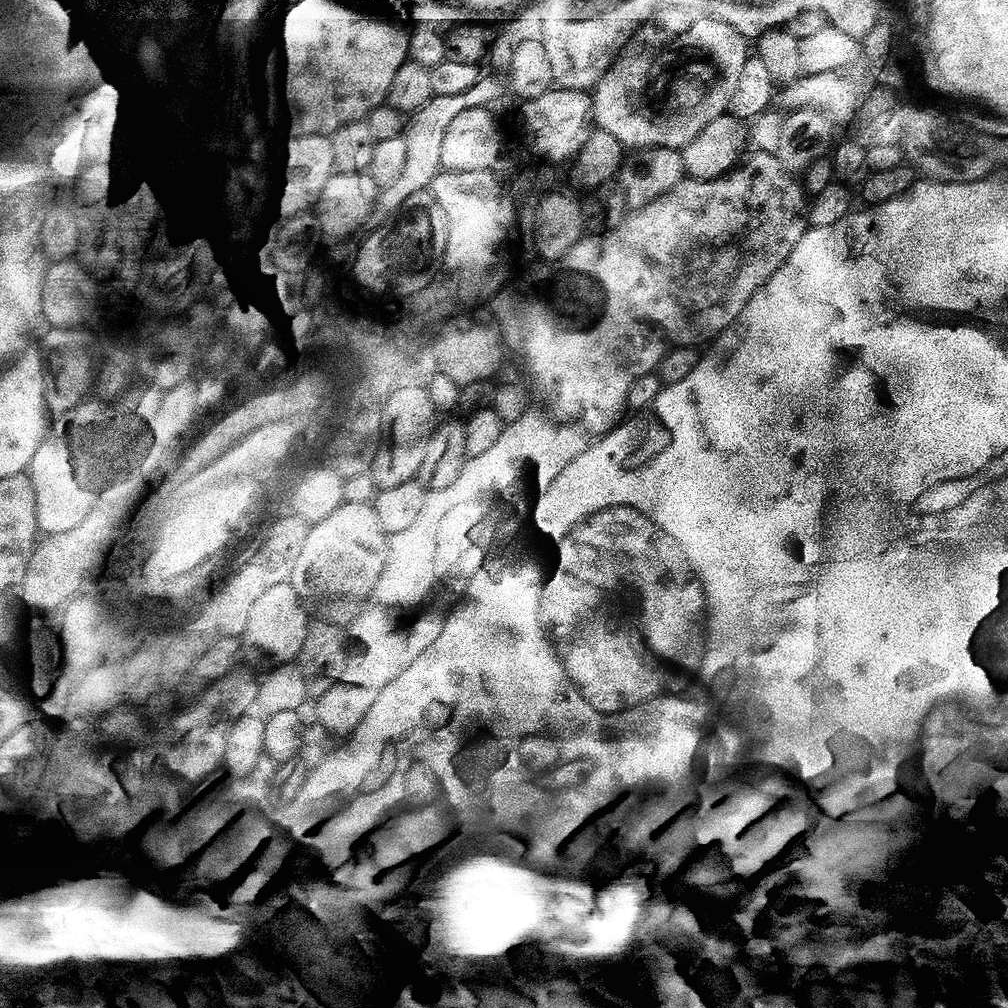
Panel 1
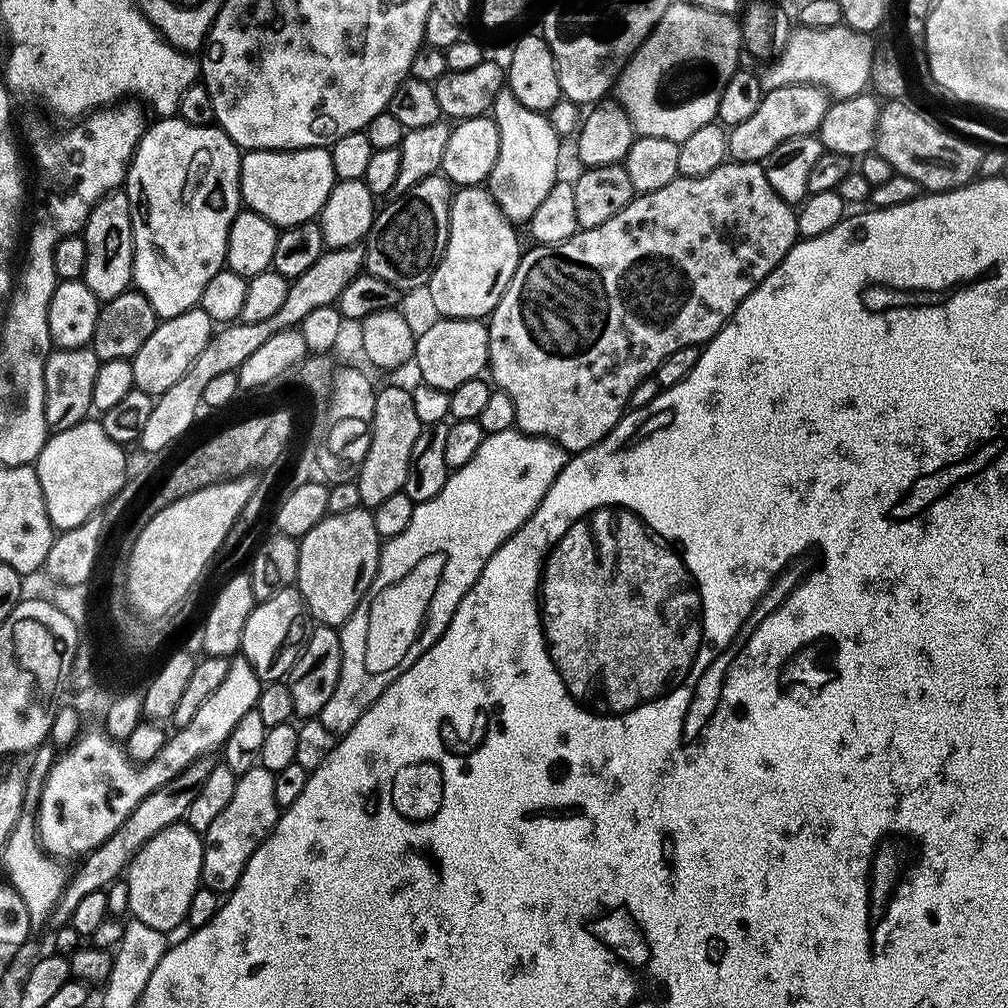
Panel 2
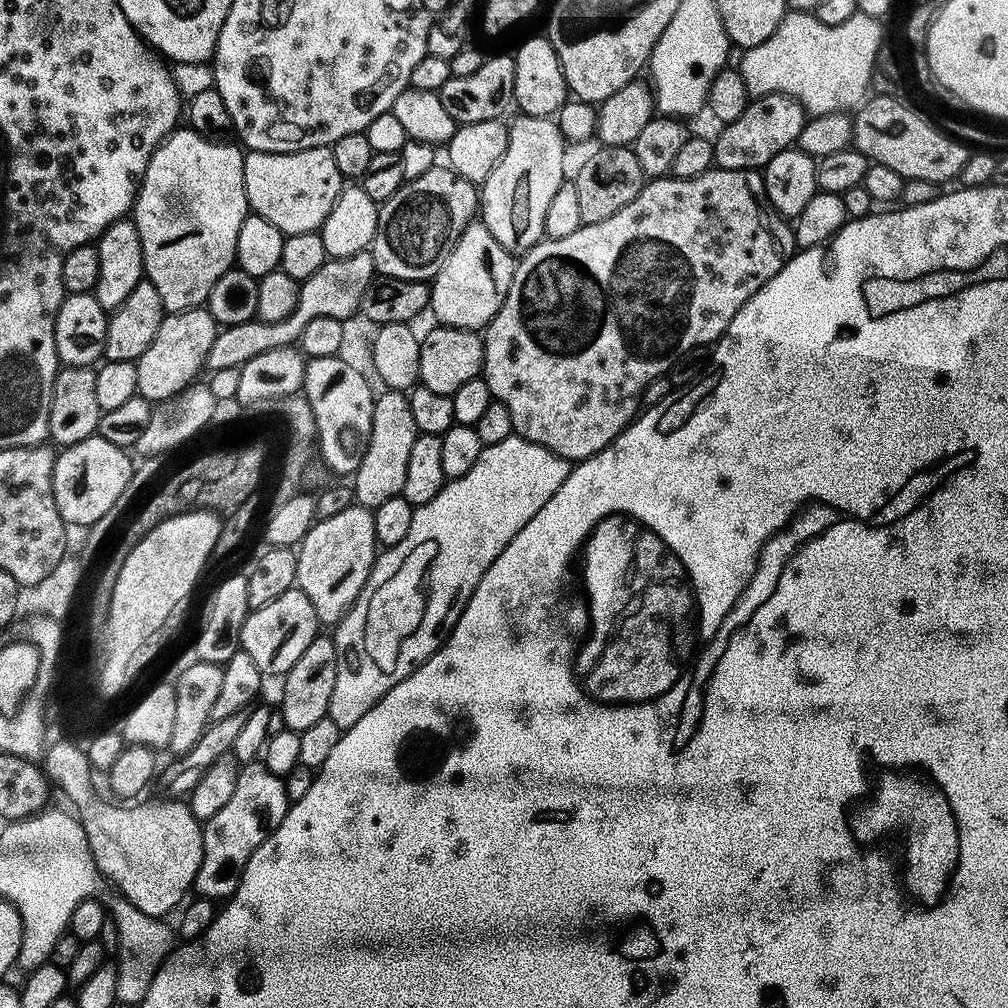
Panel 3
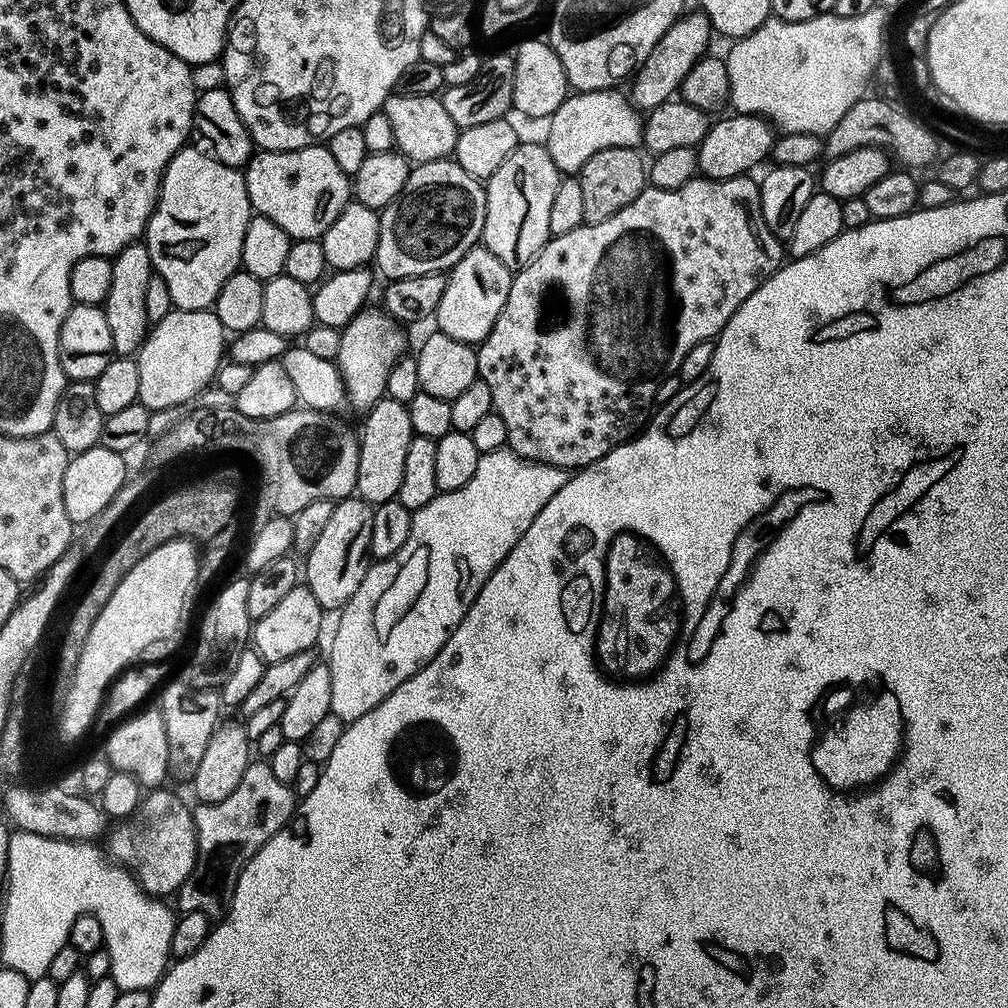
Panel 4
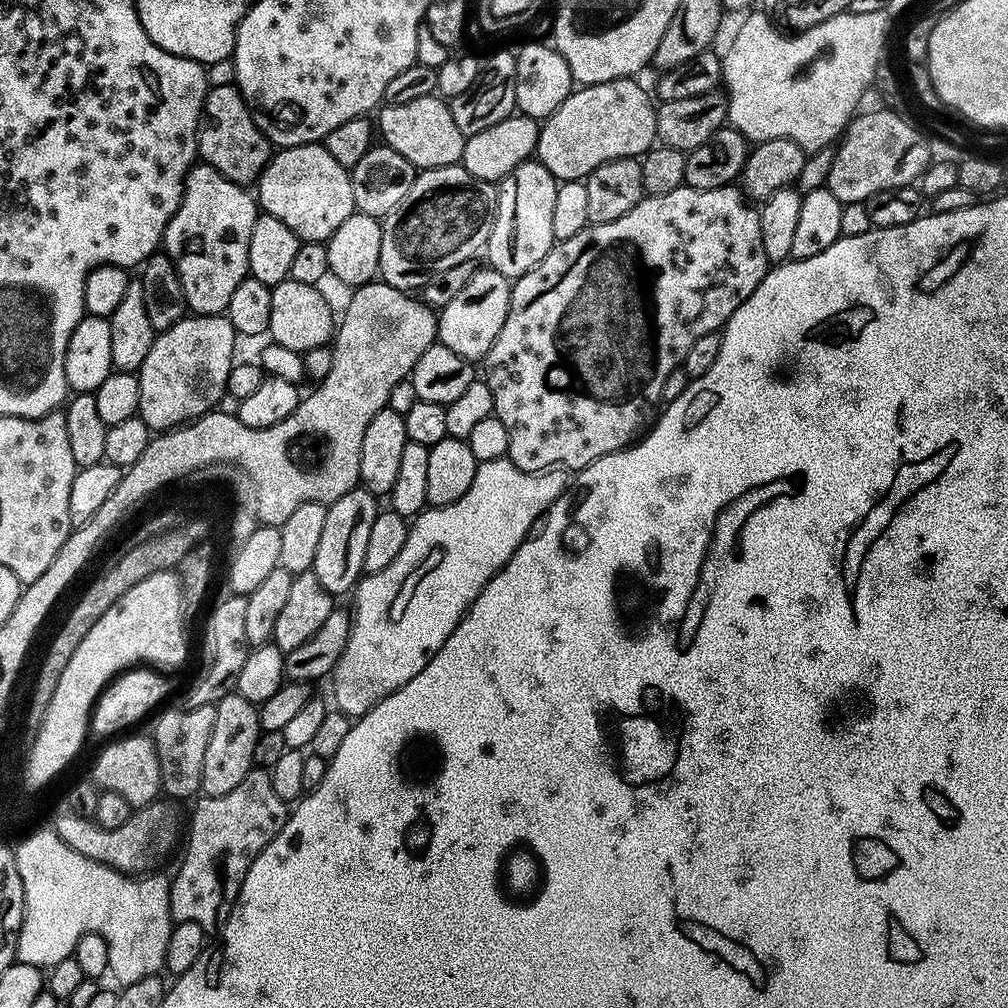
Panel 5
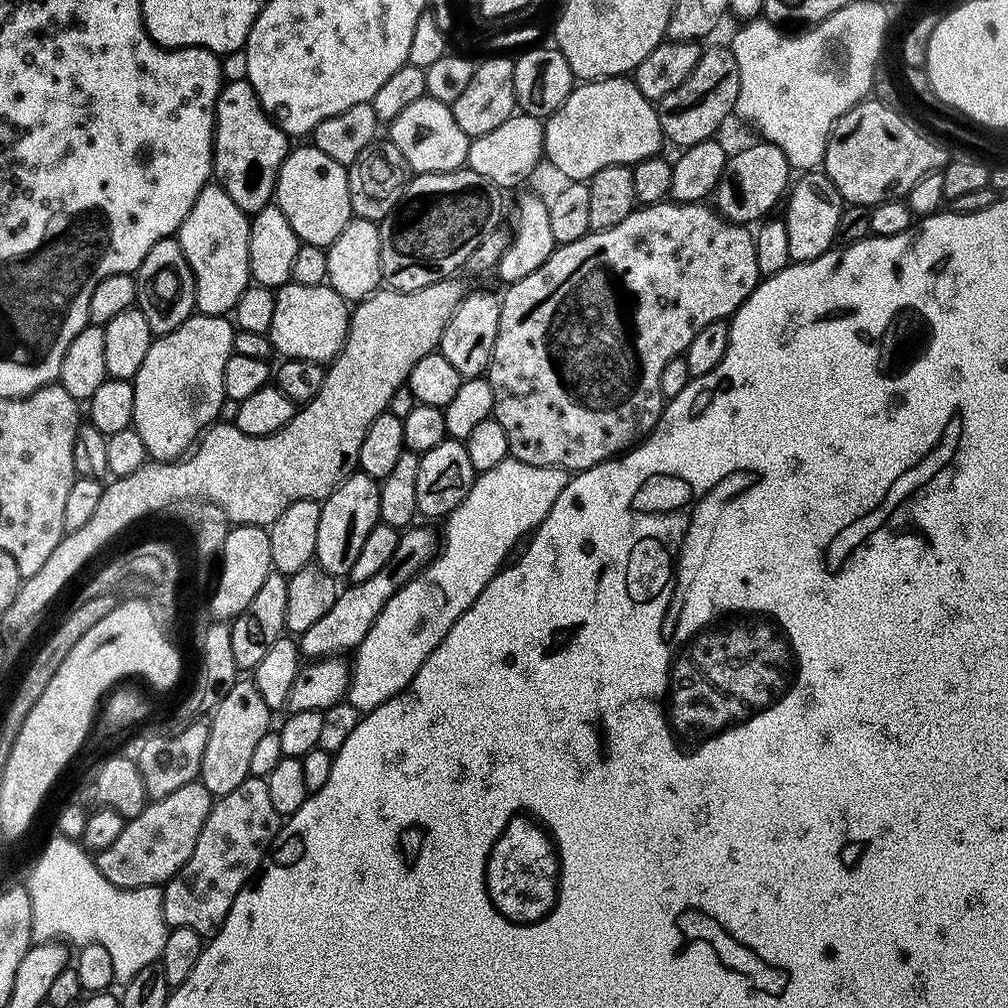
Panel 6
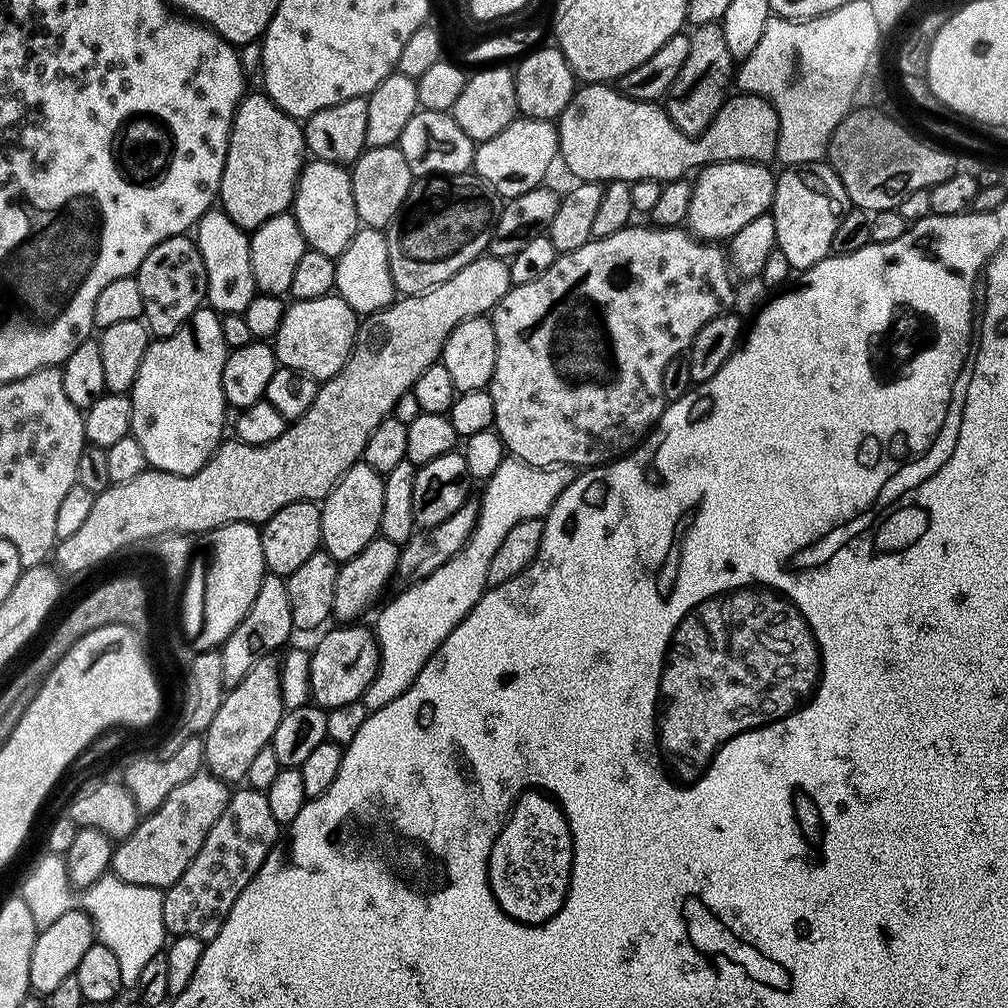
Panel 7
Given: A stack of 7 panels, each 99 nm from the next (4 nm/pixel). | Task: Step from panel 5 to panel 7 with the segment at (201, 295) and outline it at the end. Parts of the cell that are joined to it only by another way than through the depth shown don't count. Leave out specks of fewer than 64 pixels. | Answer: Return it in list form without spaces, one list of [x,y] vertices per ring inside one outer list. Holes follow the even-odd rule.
[[[209,210],[194,229],[196,249],[202,254],[202,262],[208,275],[207,303],[213,312],[245,313],[258,289],[250,270],[250,236],[239,228],[223,210]]]

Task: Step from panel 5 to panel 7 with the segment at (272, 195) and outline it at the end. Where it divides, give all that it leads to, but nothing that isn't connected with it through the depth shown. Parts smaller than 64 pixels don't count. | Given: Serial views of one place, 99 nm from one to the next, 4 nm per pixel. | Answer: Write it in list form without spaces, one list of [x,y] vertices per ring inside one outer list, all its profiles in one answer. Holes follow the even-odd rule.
[[[309,159],[300,171],[296,183],[296,196],[290,209],[296,217],[298,226],[304,235],[304,243],[309,249],[335,258],[350,246],[354,234],[361,227],[354,206],[352,173],[343,164],[331,164],[325,160]]]

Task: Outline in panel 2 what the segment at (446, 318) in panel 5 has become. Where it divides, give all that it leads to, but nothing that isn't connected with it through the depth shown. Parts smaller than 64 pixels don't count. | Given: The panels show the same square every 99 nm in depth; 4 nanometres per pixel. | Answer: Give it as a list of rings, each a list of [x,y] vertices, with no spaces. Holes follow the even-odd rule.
[[[460,186],[453,191],[446,250],[427,282],[440,318],[483,321],[491,316],[522,255],[514,229],[487,187]]]

